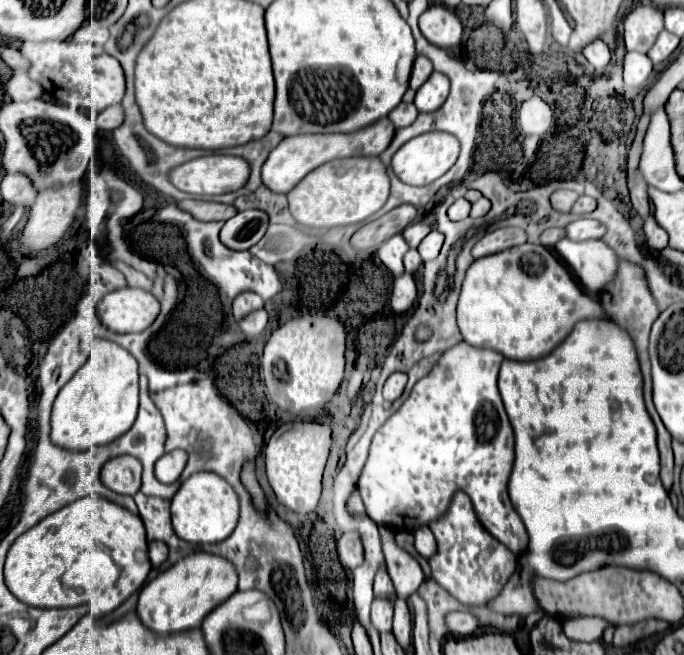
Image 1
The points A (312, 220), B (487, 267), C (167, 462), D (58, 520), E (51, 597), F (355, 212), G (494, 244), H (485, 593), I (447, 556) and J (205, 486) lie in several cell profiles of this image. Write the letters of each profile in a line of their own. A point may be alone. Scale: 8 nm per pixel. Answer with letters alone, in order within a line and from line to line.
A F
B
C
D E
G
H I
J

